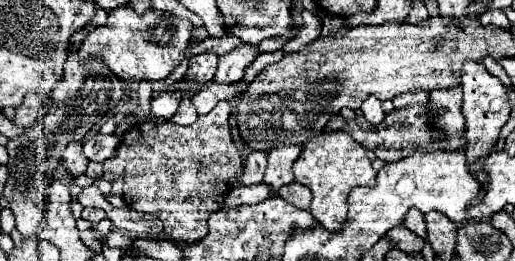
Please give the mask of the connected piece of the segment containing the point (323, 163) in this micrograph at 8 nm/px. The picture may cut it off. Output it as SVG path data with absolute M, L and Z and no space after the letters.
M331 131L313 137L303 145L299 159L293 163L295 181L313 191L313 203L309 207L311 215L329 231L339 231L347 215L347 195L357 185L375 185L377 173L371 167L371 161L365 149L347 133Z

